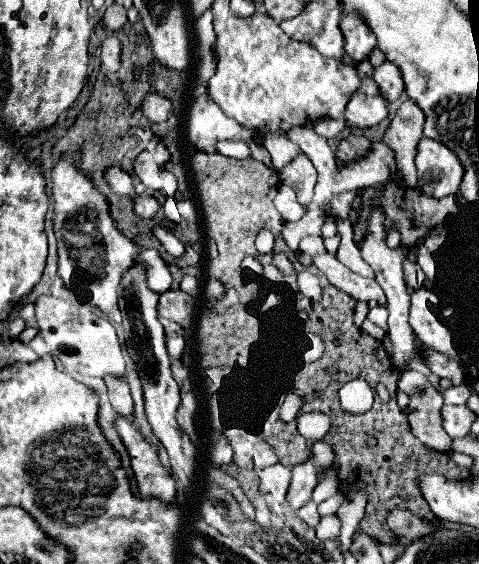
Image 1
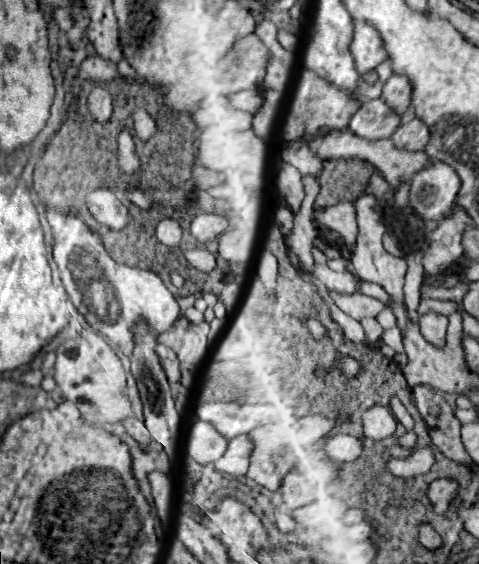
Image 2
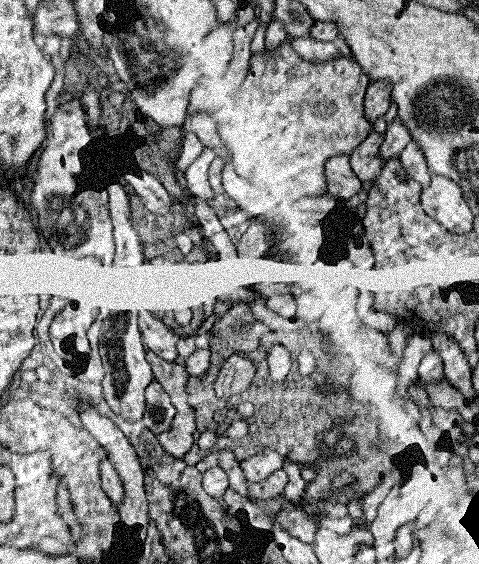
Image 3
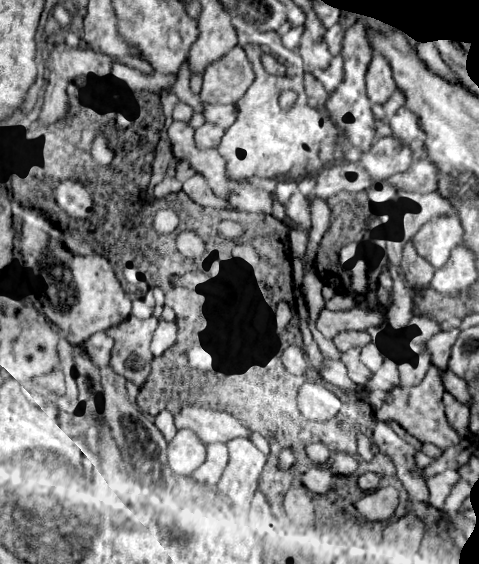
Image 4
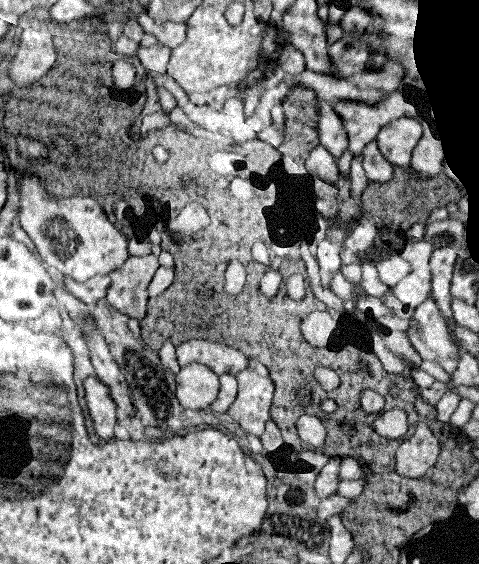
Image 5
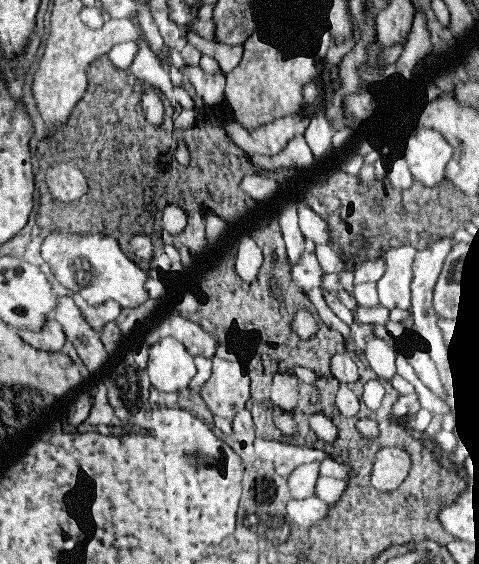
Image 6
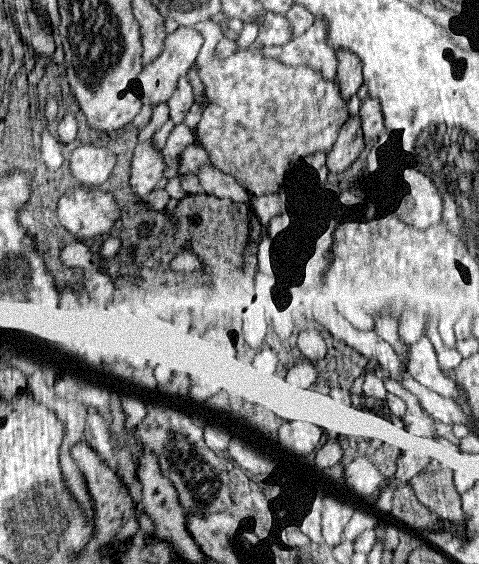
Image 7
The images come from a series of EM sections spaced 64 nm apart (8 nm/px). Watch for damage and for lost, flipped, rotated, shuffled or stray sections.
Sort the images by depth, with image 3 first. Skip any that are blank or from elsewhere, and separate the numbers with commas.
3, 7, 1, 2, 4, 5, 6

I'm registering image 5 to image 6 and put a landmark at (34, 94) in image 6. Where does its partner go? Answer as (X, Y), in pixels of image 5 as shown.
(8, 72)

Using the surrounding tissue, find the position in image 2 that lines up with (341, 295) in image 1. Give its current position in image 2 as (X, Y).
(349, 318)

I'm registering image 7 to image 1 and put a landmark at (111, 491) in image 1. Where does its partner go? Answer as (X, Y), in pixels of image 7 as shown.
(76, 528)

